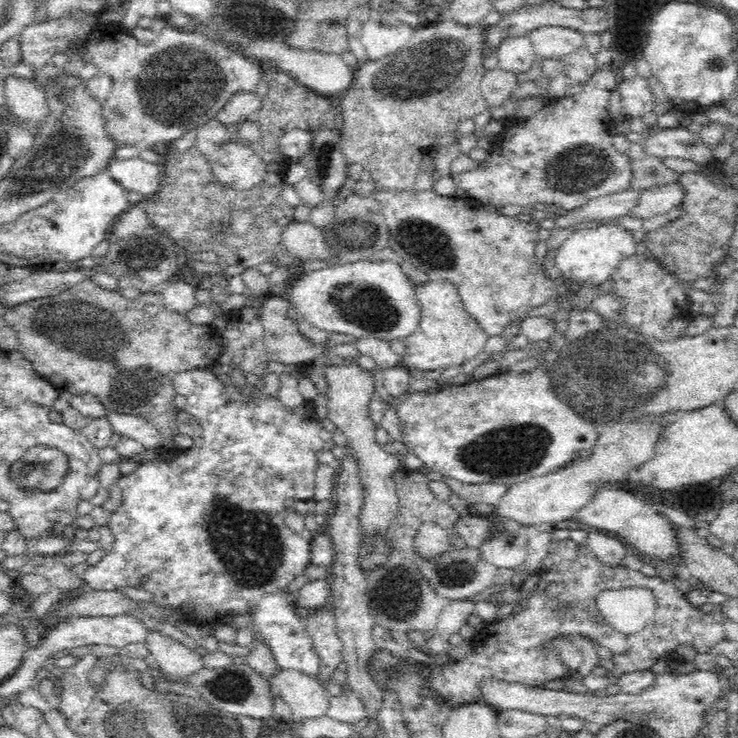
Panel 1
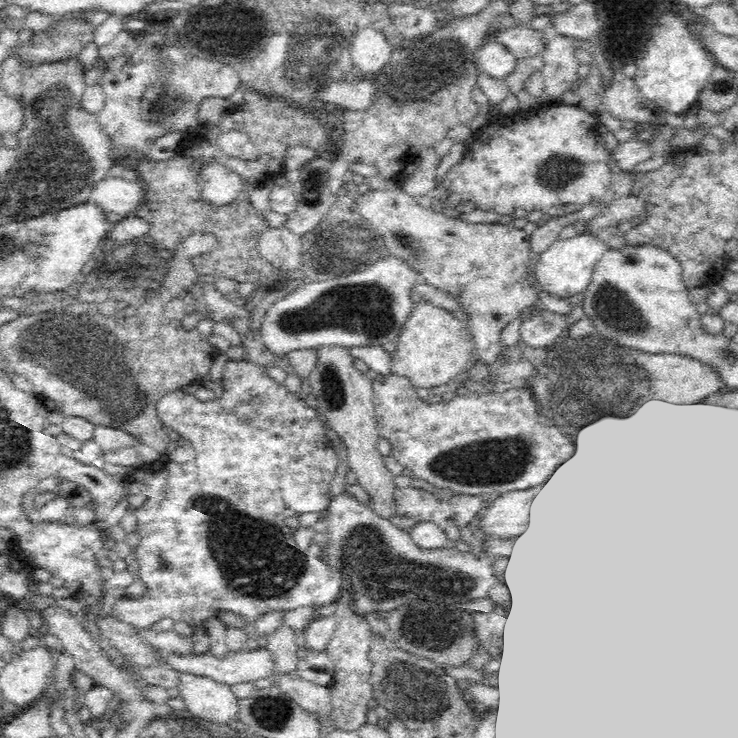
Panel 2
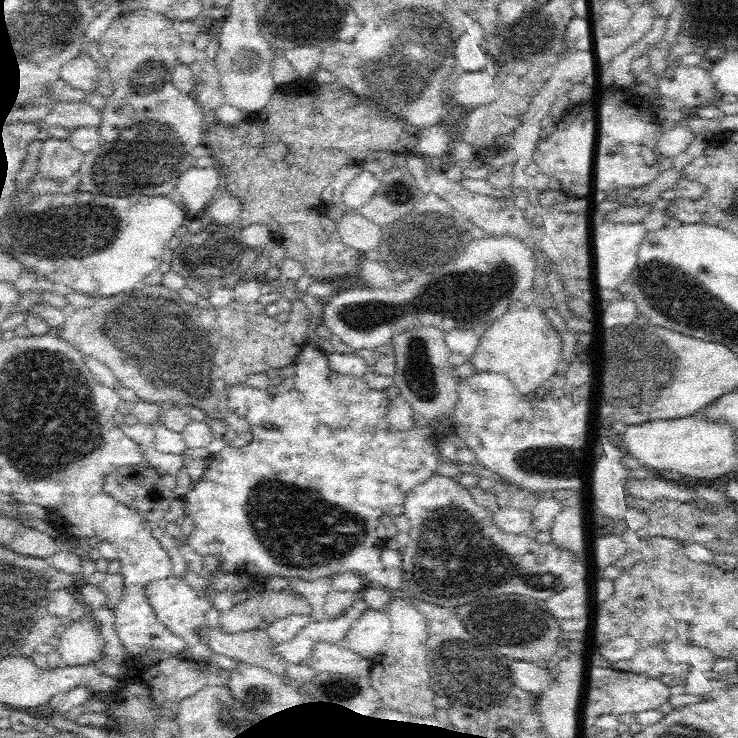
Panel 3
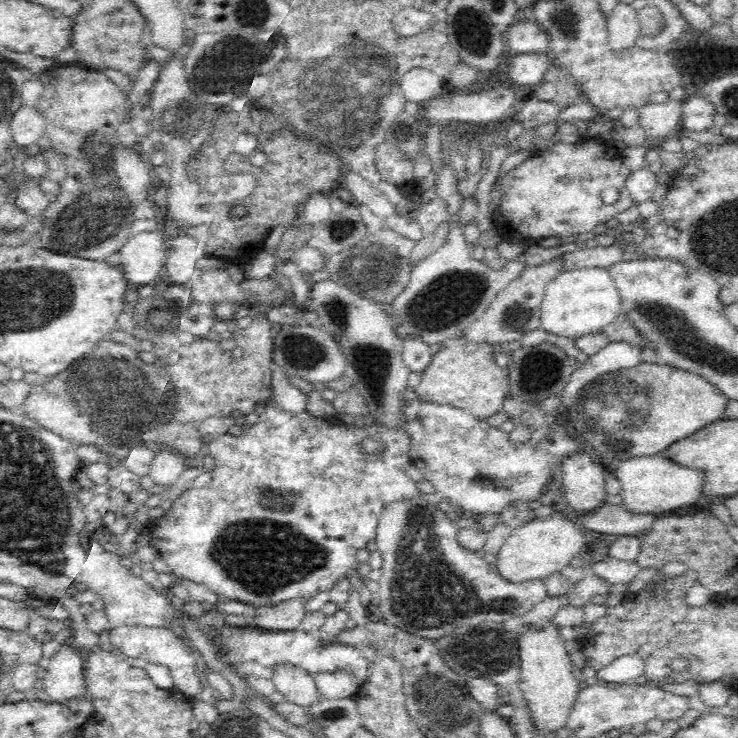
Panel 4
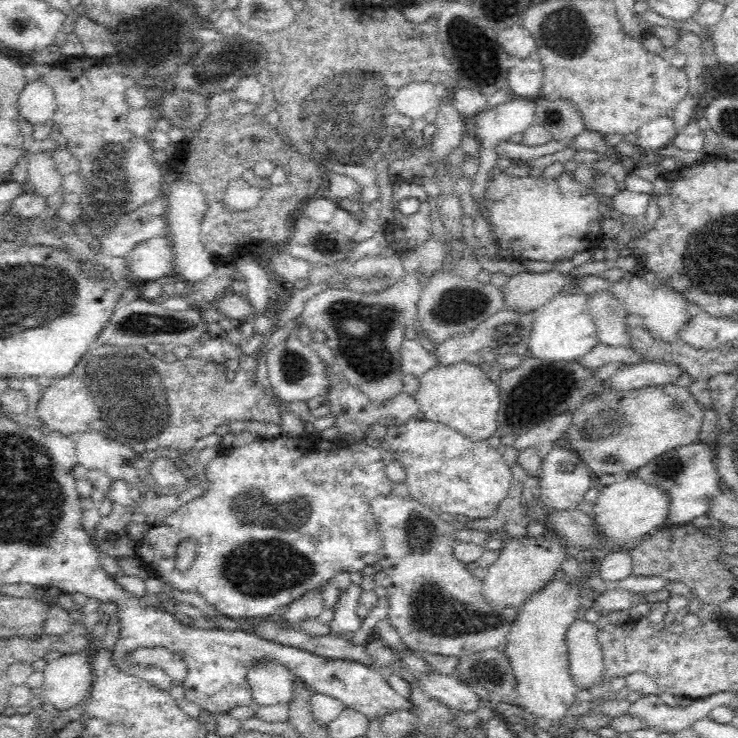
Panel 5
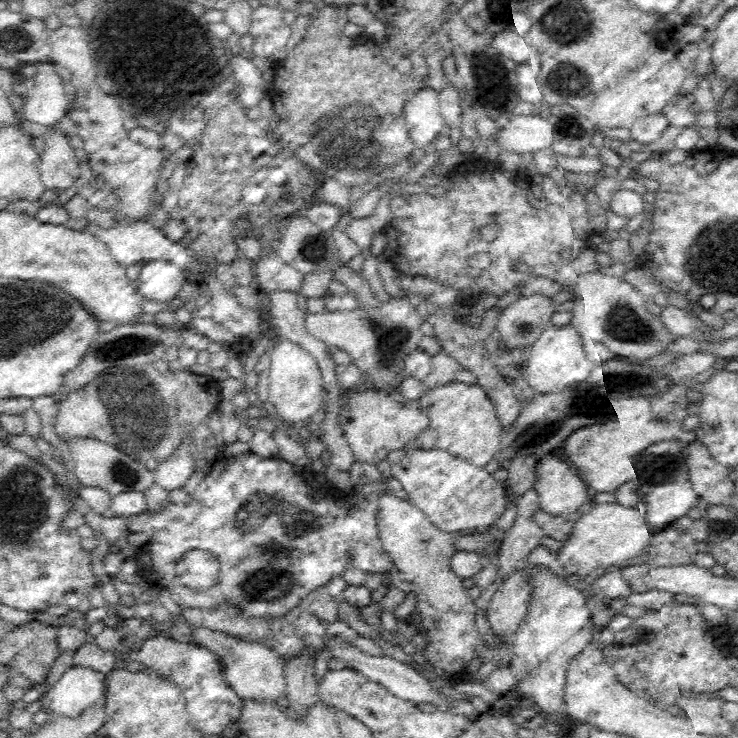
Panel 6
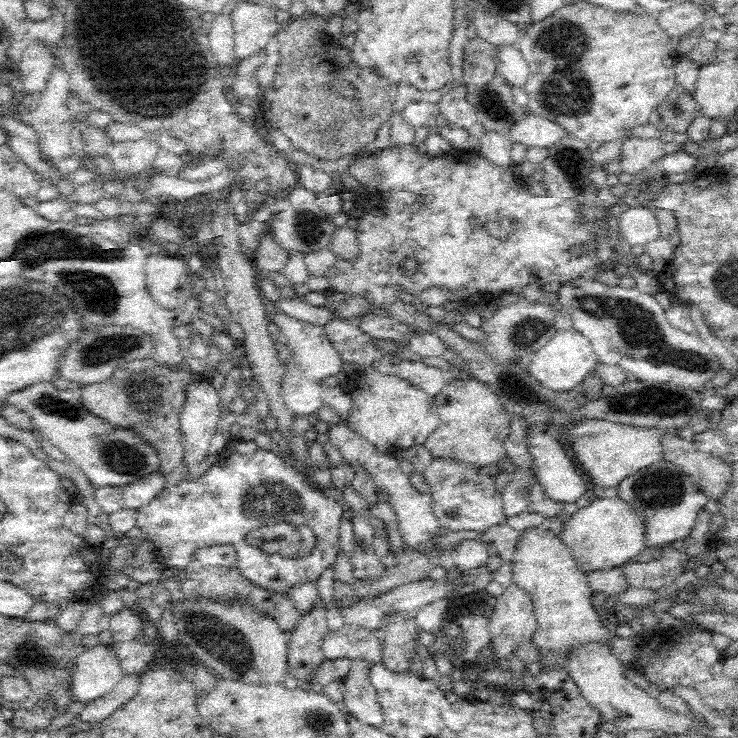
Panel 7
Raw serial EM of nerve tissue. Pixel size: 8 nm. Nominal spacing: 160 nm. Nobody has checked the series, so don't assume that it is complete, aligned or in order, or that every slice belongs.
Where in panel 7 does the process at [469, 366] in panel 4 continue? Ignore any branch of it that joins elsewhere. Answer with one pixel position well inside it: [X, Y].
[474, 424]

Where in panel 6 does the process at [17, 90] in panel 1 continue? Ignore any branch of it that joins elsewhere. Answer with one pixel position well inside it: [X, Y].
[46, 104]

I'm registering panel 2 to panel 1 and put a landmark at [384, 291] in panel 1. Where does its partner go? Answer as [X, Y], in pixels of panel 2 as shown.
[373, 296]

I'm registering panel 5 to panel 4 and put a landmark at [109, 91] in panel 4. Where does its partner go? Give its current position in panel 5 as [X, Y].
[113, 81]

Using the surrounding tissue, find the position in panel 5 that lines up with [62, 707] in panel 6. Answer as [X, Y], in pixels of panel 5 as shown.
[59, 696]

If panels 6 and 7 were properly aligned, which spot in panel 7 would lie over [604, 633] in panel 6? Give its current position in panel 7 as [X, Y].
[613, 621]

